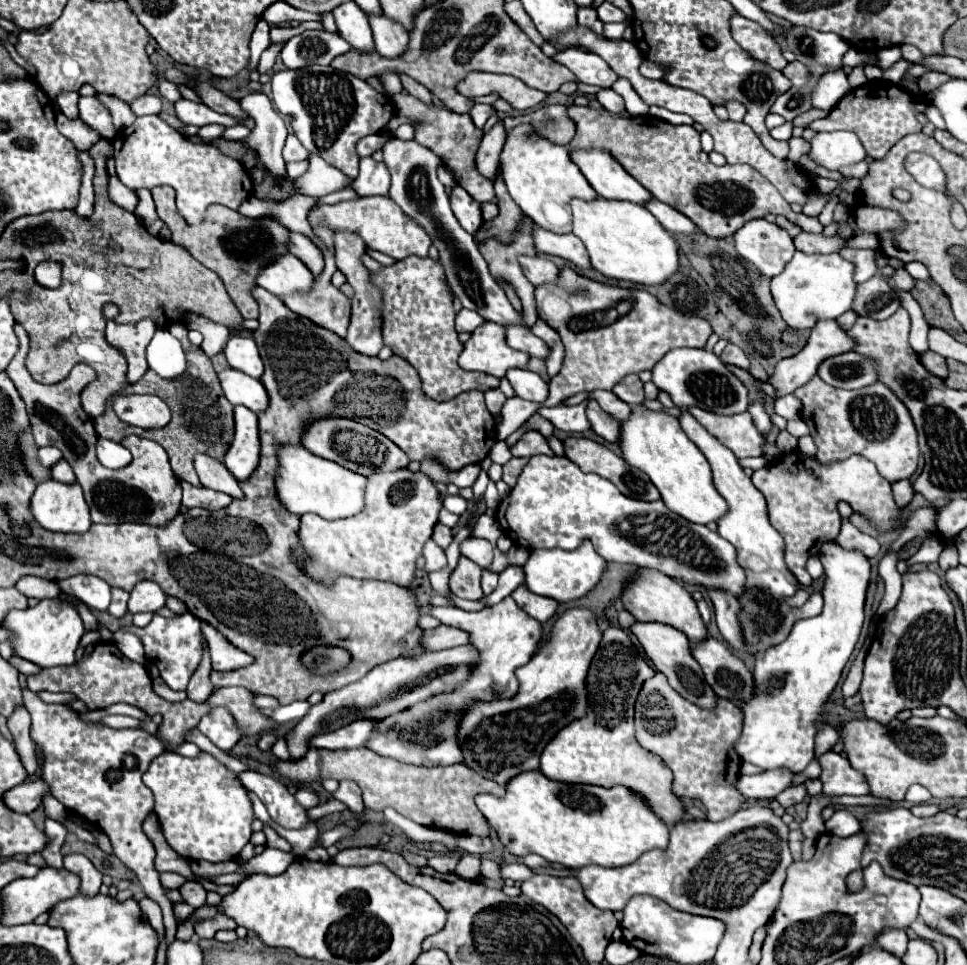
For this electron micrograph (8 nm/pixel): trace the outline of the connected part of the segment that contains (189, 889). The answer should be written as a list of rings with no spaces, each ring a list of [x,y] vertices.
[[[187,880],[181,888],[179,888],[179,892],[181,892],[181,896],[185,898],[185,902],[189,904],[189,906],[193,906],[193,908],[201,908],[203,904],[205,904],[205,888],[203,888],[203,884],[199,884],[199,882],[193,882],[193,880]]]

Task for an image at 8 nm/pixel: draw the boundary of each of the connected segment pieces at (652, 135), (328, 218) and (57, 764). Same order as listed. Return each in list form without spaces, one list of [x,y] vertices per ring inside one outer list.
[[[571,104],[567,114],[571,116],[571,120],[577,126],[575,138],[571,140],[571,148],[603,148],[609,150],[613,154],[613,158],[617,158],[621,162],[621,166],[633,176],[637,178],[637,182],[641,186],[645,186],[657,200],[673,206],[675,210],[679,210],[681,214],[685,214],[687,218],[691,218],[695,222],[695,226],[711,236],[711,238],[725,238],[735,234],[745,222],[753,220],[753,218],[765,218],[767,214],[775,214],[775,216],[785,216],[787,220],[791,220],[793,224],[797,224],[803,232],[811,232],[811,234],[819,234],[819,220],[817,218],[809,218],[805,214],[795,214],[791,210],[791,206],[785,202],[785,198],[779,194],[779,190],[765,178],[761,176],[755,168],[747,166],[747,164],[725,164],[725,166],[715,166],[711,164],[709,156],[703,152],[701,148],[701,140],[699,140],[699,132],[693,126],[673,126],[665,120],[653,118],[653,116],[631,116],[631,118],[623,118],[623,116],[615,116],[607,110],[595,110],[589,106],[575,106]]]
[[[369,196],[369,198],[357,198],[357,200],[345,200],[345,202],[337,202],[333,206],[319,206],[311,218],[309,224],[327,224],[333,232],[337,230],[349,230],[355,232],[363,238],[363,242],[381,252],[387,254],[395,260],[403,260],[407,256],[419,256],[419,258],[427,258],[429,256],[429,246],[431,240],[425,234],[425,230],[421,226],[417,226],[415,222],[411,222],[395,202],[391,202],[389,196]]]
[[[23,690],[25,708],[31,714],[31,736],[43,750],[43,780],[51,786],[53,796],[81,818],[97,824],[111,840],[113,854],[137,874],[147,898],[155,900],[163,910],[163,922],[167,928],[167,946],[175,940],[177,920],[171,908],[171,900],[165,896],[159,882],[159,872],[153,866],[155,848],[141,830],[145,816],[153,810],[151,790],[141,782],[149,764],[165,752],[165,746],[141,728],[113,730],[99,724],[87,724],[79,720],[77,712],[61,704],[45,704],[35,692]]]

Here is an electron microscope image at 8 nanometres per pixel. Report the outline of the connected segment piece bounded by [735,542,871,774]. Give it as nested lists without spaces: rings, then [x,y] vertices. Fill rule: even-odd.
[[[825,542],[821,546],[821,562],[825,568],[825,608],[819,616],[799,620],[787,640],[775,648],[769,648],[765,656],[755,662],[753,678],[755,678],[755,694],[751,702],[741,706],[743,710],[743,732],[735,742],[735,750],[743,762],[751,762],[761,770],[775,770],[785,768],[793,774],[803,772],[807,764],[813,760],[813,742],[819,730],[819,724],[825,720],[825,704],[833,694],[841,672],[857,644],[861,626],[863,626],[863,604],[865,604],[865,590],[871,578],[871,564],[861,552],[849,552],[837,546],[835,542]]]

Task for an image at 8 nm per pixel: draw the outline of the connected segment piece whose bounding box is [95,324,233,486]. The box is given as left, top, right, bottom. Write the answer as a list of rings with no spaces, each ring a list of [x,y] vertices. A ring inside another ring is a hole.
[[[171,324],[169,332],[179,334],[179,342],[183,344],[185,358],[187,358],[187,370],[173,380],[165,380],[165,378],[157,376],[153,370],[147,370],[139,382],[129,384],[123,392],[125,394],[157,394],[171,408],[171,422],[159,430],[135,428],[125,422],[119,422],[117,414],[111,408],[111,402],[107,402],[105,414],[95,418],[95,430],[101,438],[113,440],[113,442],[121,442],[125,436],[135,434],[135,436],[143,436],[143,438],[149,438],[149,440],[161,444],[165,448],[165,452],[169,454],[169,462],[171,462],[175,476],[193,486],[201,486],[201,482],[195,474],[195,468],[193,468],[193,458],[195,458],[195,454],[203,452],[207,456],[223,460],[225,450],[229,448],[231,438],[233,438],[233,406],[231,406],[231,402],[227,402],[227,398],[219,386],[219,378],[211,366],[209,356],[199,346],[193,346],[189,342],[187,328],[183,324]]]

